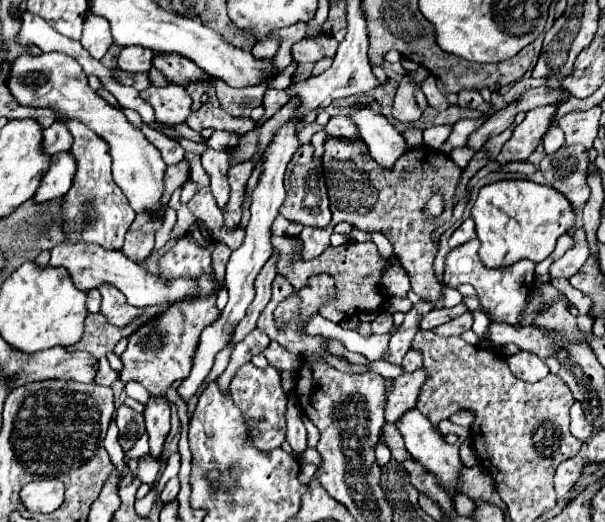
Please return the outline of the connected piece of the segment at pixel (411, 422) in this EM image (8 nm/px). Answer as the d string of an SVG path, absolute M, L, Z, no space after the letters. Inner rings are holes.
M416 408L416 410L408 410L406 414L402 414L402 418L398 418L398 422L394 422L396 430L400 432L400 436L404 438L404 444L406 444L406 450L428 470L432 472L440 482L442 486L446 488L446 492L450 496L456 494L456 482L458 482L458 476L460 476L460 468L462 462L460 462L460 456L458 456L458 446L448 446L444 440L442 440L442 434L438 432L436 426L432 426L432 422Z

